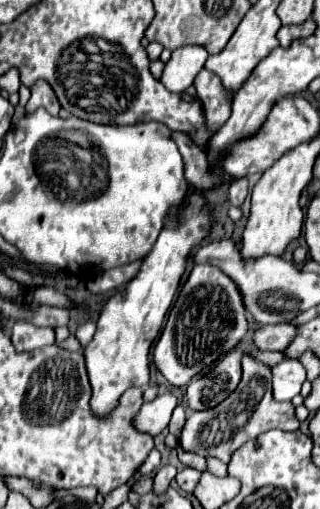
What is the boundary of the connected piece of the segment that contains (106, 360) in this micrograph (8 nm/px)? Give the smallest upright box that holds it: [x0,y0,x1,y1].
[85,195,211,419]

